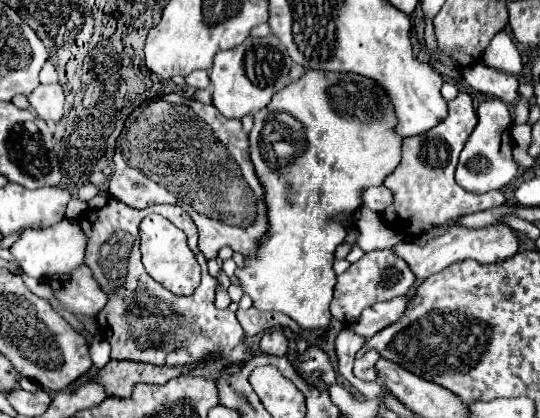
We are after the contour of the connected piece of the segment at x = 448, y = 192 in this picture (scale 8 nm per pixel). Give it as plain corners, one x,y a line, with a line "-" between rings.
460,91
456,99
448,101
448,117
422,135
404,139
400,165
384,179
384,185
392,191
394,203
382,211
388,225
402,231
404,235
418,237
426,229
440,227
442,223
454,219
458,213
486,211
506,203
502,191
490,191
484,195
468,193
454,181
454,169
458,163
458,153
466,145
470,133
476,127
476,111
468,93

